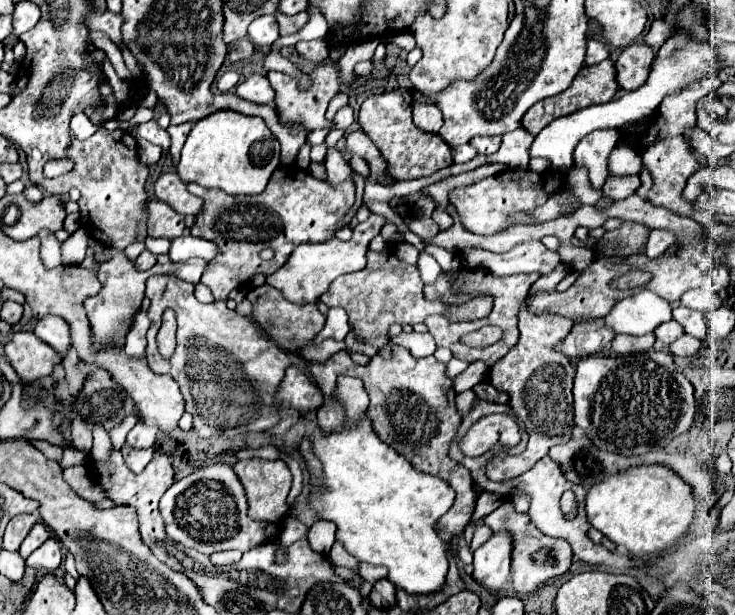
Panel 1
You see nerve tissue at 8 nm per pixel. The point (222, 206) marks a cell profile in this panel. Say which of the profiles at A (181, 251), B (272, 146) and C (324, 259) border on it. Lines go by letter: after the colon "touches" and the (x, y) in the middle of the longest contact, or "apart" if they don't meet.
A: touches (208, 240)
B: touches (233, 194)
C: touches (295, 248)

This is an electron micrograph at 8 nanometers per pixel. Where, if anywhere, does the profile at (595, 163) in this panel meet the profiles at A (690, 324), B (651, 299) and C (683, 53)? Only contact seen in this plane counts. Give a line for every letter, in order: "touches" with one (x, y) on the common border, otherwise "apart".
A: apart
B: apart
C: touches (590, 133)

